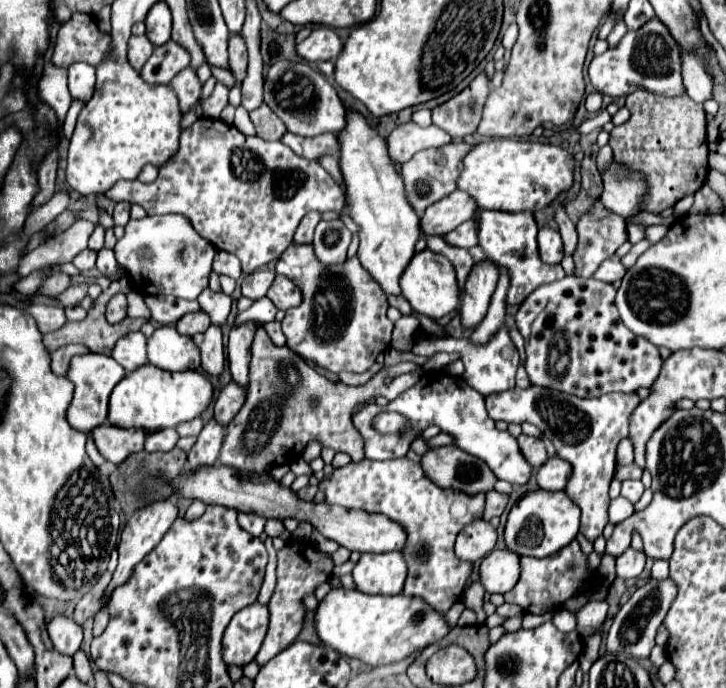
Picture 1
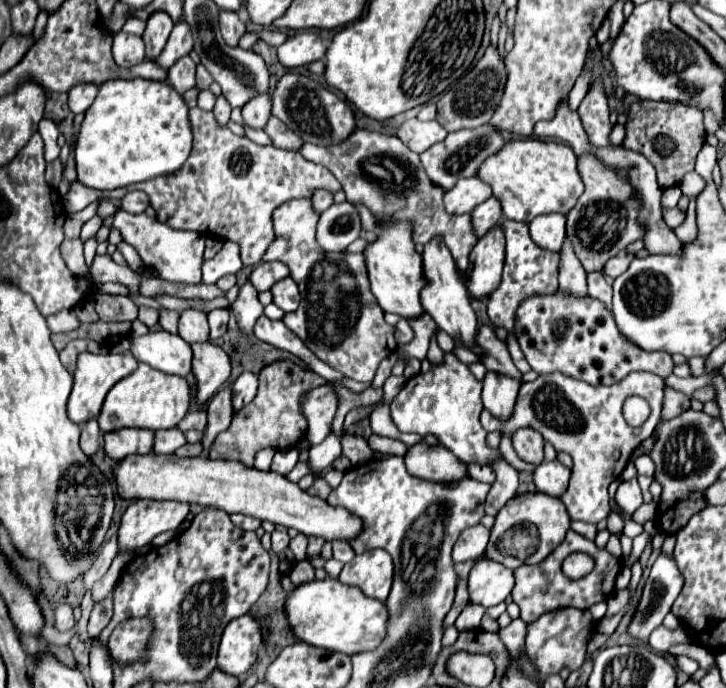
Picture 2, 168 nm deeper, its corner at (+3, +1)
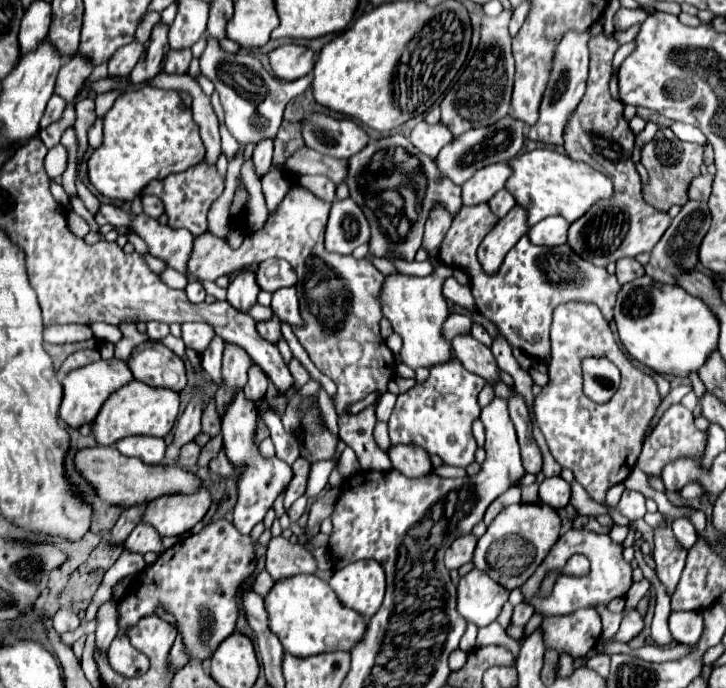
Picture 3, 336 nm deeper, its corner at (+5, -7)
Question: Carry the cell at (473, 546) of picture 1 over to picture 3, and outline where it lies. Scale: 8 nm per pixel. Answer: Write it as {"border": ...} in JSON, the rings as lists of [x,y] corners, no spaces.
{"border":[[[466,534],[466,536],[460,536],[452,542],[452,546],[446,550],[446,556],[444,556],[444,564],[448,570],[456,570],[460,568],[462,564],[470,562],[472,560],[472,554],[474,554],[474,548],[476,548],[476,536],[474,534]]]}

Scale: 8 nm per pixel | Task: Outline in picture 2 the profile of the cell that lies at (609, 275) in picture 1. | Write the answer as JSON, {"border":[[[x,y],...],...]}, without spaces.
{"border":[[[620,252],[620,254],[616,254],[614,258],[610,258],[610,260],[604,264],[604,274],[610,276],[610,278],[620,276],[622,272],[628,270],[632,258],[634,258],[634,254],[628,254],[628,252]]]}

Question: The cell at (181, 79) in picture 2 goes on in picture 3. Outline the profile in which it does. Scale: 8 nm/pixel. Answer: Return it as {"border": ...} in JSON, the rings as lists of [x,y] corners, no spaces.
{"border":[[[184,48],[184,52],[172,52],[170,50],[168,58],[166,58],[164,72],[168,72],[168,74],[186,74],[190,60],[192,60],[192,50],[190,48]]]}

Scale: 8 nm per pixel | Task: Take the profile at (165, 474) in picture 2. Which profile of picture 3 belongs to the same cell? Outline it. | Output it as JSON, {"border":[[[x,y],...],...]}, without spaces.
{"border":[[[96,446],[78,450],[74,456],[74,468],[78,474],[96,490],[96,494],[114,506],[134,506],[142,502],[150,502],[164,494],[188,494],[196,492],[200,486],[198,476],[172,466],[148,466],[138,458],[122,456],[114,446]]]}

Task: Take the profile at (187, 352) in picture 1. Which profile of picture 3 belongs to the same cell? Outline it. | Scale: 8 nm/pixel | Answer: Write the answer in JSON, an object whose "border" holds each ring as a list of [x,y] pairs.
{"border":[[[148,340],[136,346],[128,358],[132,376],[150,386],[164,386],[180,392],[186,386],[186,368],[182,358],[170,352],[164,344]]]}

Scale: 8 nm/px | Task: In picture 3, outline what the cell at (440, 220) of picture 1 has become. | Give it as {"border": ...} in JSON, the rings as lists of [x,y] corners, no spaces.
{"border":[[[508,162],[490,164],[488,168],[480,168],[480,172],[476,172],[462,186],[462,202],[470,206],[488,202],[498,190],[504,188],[510,174],[512,174],[512,168],[508,168]]]}

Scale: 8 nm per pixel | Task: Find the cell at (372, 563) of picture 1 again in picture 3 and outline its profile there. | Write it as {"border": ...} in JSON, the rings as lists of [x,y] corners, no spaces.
{"border":[[[376,560],[354,562],[332,574],[328,586],[336,592],[340,604],[370,618],[378,612],[384,598],[384,570]]]}

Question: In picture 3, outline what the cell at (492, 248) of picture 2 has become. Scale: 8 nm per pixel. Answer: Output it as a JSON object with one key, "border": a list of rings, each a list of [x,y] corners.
{"border":[[[518,204],[504,216],[500,222],[490,230],[490,234],[482,240],[478,248],[478,258],[480,264],[486,272],[496,272],[506,256],[506,252],[528,232],[528,218],[524,208]]]}

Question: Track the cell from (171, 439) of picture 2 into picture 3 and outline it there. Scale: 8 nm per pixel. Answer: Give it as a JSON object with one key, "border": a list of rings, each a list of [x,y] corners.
{"border":[[[196,442],[186,444],[186,446],[180,450],[180,464],[182,464],[186,470],[194,468],[194,466],[196,466],[196,462],[198,462],[200,450],[202,450],[202,448],[200,448]]]}

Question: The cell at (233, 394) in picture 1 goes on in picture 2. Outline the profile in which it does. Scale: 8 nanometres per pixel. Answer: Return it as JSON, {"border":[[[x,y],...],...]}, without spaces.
{"border":[[[242,372],[236,382],[232,384],[234,388],[234,396],[232,396],[232,404],[234,404],[234,412],[242,410],[256,394],[258,390],[258,376],[252,372]]]}

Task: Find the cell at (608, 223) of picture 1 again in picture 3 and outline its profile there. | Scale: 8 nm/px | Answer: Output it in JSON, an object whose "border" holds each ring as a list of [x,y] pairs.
{"border":[[[600,30],[590,38],[588,46],[590,46],[588,88],[584,98],[568,118],[568,124],[564,128],[564,148],[572,160],[582,160],[592,168],[596,168],[598,172],[610,176],[614,182],[614,196],[608,200],[600,200],[580,220],[576,220],[570,226],[568,244],[576,250],[580,258],[590,260],[598,266],[606,266],[610,262],[616,262],[618,258],[626,256],[634,258],[636,254],[650,252],[670,226],[672,218],[666,212],[660,212],[644,202],[640,174],[636,172],[636,166],[632,162],[636,136],[628,120],[624,118],[624,104],[612,98],[608,90],[608,82],[612,76],[612,58],[620,48],[620,44],[616,42],[614,34],[606,36],[604,30]]]}

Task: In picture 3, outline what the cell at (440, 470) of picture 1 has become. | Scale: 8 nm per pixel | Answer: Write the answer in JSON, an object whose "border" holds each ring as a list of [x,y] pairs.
{"border":[[[414,444],[390,446],[388,456],[392,460],[392,466],[408,478],[420,478],[432,470],[428,452],[424,452],[424,448],[416,448]]]}

